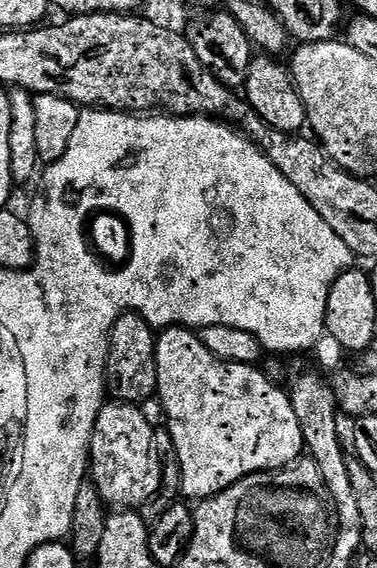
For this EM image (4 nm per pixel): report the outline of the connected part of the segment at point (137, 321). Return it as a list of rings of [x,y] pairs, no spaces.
[[[126,313],[120,315],[109,333],[109,352],[105,358],[105,386],[108,394],[118,403],[145,405],[149,398],[157,395],[157,336],[158,332],[142,315]]]

